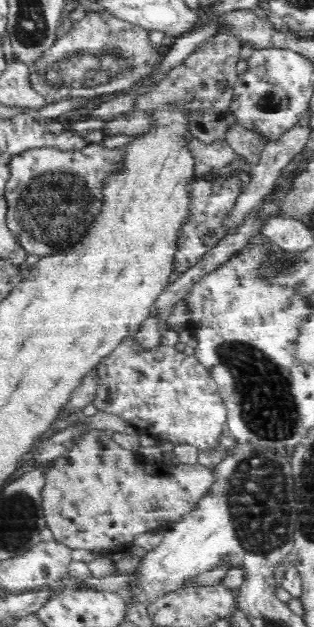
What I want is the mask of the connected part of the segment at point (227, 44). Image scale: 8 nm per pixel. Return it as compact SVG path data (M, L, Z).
M230 27L220 28L218 34L209 38L201 47L188 55L188 59L174 68L157 88L148 94L136 98L134 111L154 113L172 107L180 109L185 115L189 134L204 142L212 144L214 140L224 140L227 130L236 124L235 116L230 111L234 84L238 82L237 63L240 59L242 41Z

